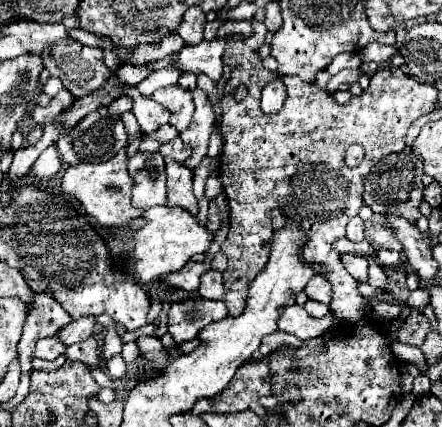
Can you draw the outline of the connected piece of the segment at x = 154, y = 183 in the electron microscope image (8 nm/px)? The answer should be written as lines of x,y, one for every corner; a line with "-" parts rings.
137,152
129,158
129,176
133,178
131,206
147,210
151,206
165,206
165,160
161,154

